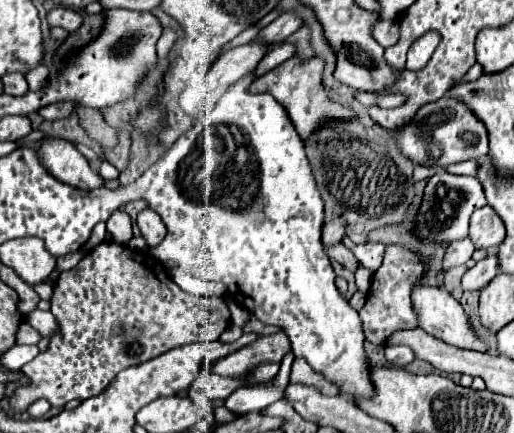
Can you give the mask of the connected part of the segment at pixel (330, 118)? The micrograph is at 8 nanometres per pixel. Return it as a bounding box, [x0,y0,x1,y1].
[248,56,358,140]

